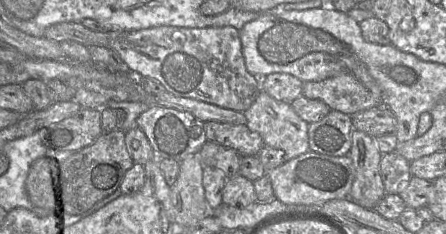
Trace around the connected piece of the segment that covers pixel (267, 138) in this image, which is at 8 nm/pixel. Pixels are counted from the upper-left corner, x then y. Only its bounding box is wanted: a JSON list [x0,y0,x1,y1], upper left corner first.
[244,90,309,162]

